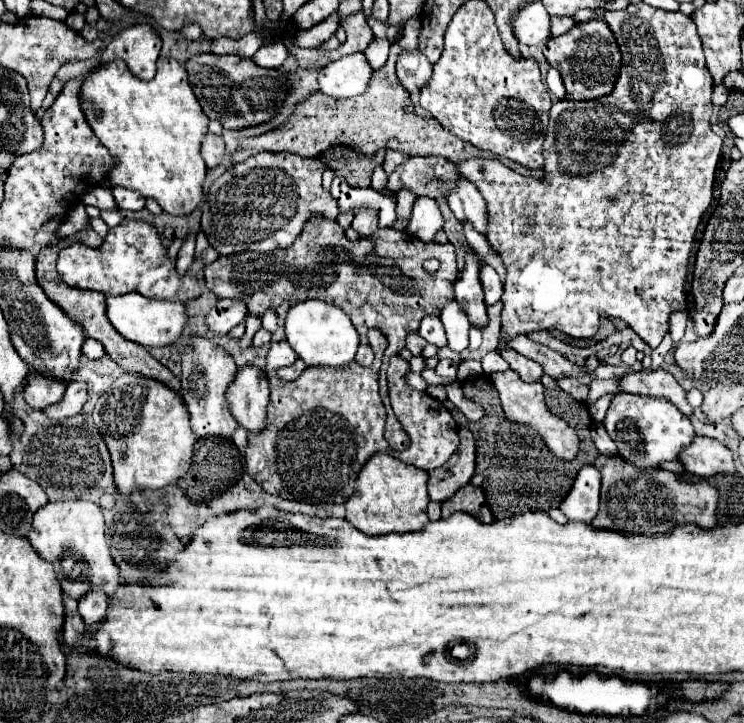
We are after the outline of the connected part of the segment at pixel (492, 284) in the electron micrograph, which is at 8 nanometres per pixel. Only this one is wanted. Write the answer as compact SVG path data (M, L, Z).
M481 262L481 286L483 286L483 292L485 292L487 304L495 304L497 300L501 300L503 284L499 280L499 274L485 262Z

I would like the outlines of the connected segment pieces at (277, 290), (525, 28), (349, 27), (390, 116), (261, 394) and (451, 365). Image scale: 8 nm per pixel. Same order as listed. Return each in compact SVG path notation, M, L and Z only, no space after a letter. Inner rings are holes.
M311 218L301 236L287 250L275 250L273 254L241 252L219 256L213 264L205 266L205 286L217 298L245 302L247 314L251 316L263 316L267 308L275 310L281 302L297 304L305 300L323 300L337 306L345 310L359 332L361 344L355 356L357 362L369 362L369 328L381 330L389 342L379 373L379 392L387 412L385 440L393 450L401 452L409 446L409 434L403 430L390 403L386 376L390 358L405 348L405 338L417 332L423 316L439 316L443 306L453 300L457 274L455 250L451 244L423 244L409 232L395 228L383 228L377 230L373 238L349 242L337 220ZM429 258L441 262L437 272L429 274L423 270L423 262Z
M541 2L527 4L519 10L517 18L513 14L513 32L523 46L543 44L551 38L551 16Z
M357 12L351 16L341 16L339 24L347 32L347 42L341 44L337 50L329 52L331 60L337 60L337 58L341 58L345 54L353 54L353 52L363 52L371 44L373 34L371 34L367 20L363 20L363 12Z
M411 18L403 26L403 36L391 46L389 60L385 66L373 72L373 80L369 84L369 90L357 98L329 98L327 94L313 94L305 102L301 102L291 120L283 124L281 128L247 138L241 142L239 150L233 154L233 162L243 162L253 154L259 154L263 150L269 152L293 152L299 156L317 156L325 152L333 144L345 144L361 150L363 154L375 154L381 148L393 148L401 150L407 156L443 156L451 162L463 162L469 158L475 158L475 154L485 154L477 150L473 144L463 142L449 134L435 118L423 118L415 112L405 112L403 106L409 100L409 94L399 86L395 76L395 62L403 52L415 52L417 40L419 40L421 22L419 18Z
M245 366L237 372L233 386L229 386L227 402L233 418L247 434L259 434L267 426L269 384L267 376L253 366Z
M439 360L435 372L437 372L441 378L453 380L453 378L457 376L457 366L455 366L455 362L451 362L451 360Z

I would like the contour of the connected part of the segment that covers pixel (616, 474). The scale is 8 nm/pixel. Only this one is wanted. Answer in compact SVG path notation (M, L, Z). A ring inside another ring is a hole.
M599 456L595 466L603 476L601 508L591 522L595 528L651 536L687 522L695 522L703 528L717 526L717 490L707 482L683 482L667 470L641 470L619 456Z

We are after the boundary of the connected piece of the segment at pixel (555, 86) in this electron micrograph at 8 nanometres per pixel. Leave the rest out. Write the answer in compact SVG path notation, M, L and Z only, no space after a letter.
M549 68L549 72L547 72L547 86L549 86L549 90L561 100L561 98L565 98L565 88L561 86L561 74L559 74L559 70L557 68Z

